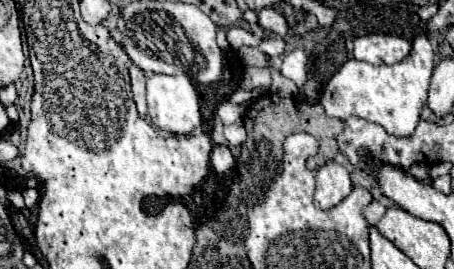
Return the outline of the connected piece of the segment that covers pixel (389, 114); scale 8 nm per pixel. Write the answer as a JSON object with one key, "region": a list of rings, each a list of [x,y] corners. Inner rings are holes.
{"region":[[[427,35],[418,36],[412,44],[410,56],[394,66],[374,66],[360,60],[348,60],[324,86],[320,102],[328,116],[340,120],[346,120],[348,116],[360,116],[384,126],[384,130],[392,136],[410,136],[420,120],[422,108],[426,106],[433,60],[434,54]]]}

